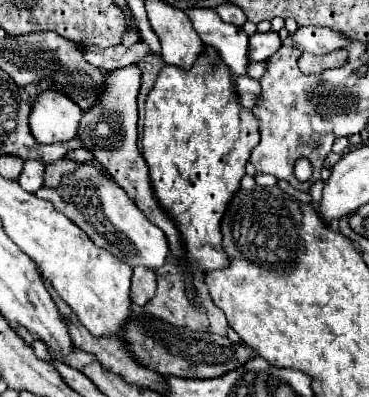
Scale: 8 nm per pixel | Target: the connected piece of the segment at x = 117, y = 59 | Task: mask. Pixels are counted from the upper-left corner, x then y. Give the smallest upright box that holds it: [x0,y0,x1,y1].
[83,41,151,71]

